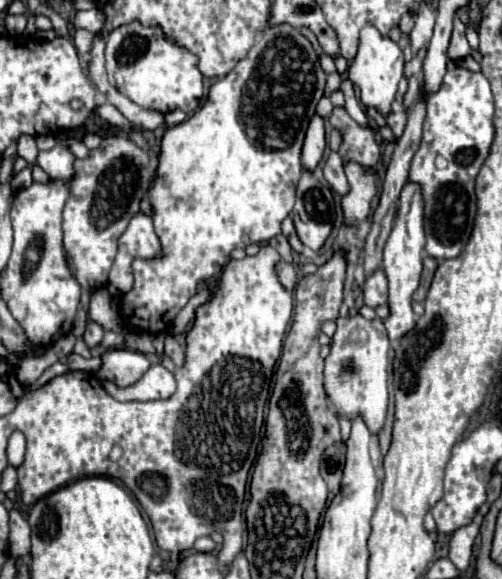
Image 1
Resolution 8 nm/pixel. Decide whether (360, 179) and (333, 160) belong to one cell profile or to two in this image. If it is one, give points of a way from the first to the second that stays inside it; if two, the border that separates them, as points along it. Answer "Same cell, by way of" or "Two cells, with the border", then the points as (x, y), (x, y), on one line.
Two cells, with the border (343, 197), (346, 196), (348, 194), (348, 191), (350, 190), (350, 184), (347, 180), (344, 171), (344, 163)

